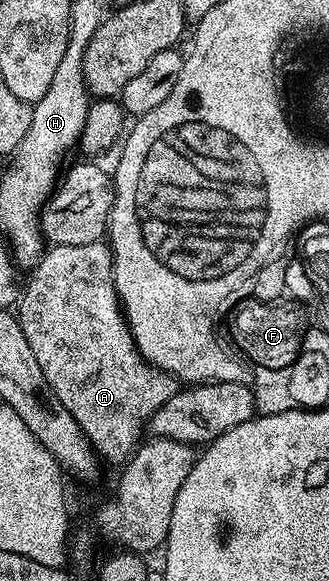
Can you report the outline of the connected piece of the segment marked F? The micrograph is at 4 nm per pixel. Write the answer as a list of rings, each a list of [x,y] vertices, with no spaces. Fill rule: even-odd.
[[[252,296],[239,301],[229,310],[230,318],[235,321],[229,337],[239,345],[240,352],[256,367],[283,369],[286,365],[293,365],[303,344],[305,325],[302,316],[287,306],[281,306],[278,301],[260,302]]]

